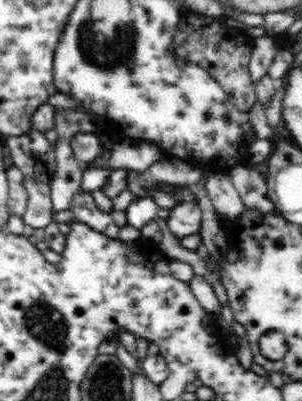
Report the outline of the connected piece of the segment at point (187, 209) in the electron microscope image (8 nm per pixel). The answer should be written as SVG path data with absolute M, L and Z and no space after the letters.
M191 201L176 204L170 209L166 223L178 239L197 234L201 228L201 209L197 203L191 203Z

